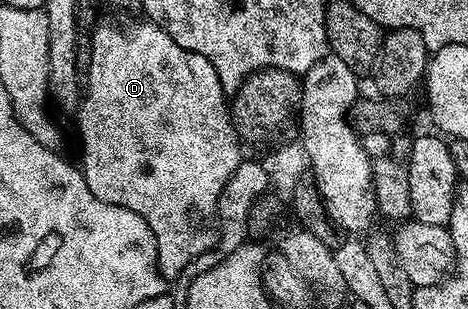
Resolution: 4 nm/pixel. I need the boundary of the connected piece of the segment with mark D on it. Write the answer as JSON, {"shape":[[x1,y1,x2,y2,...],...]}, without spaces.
{"shape":[[103,22,94,27,89,36,91,38,90,72,87,75,85,72,84,94,81,96,80,106,76,112,78,135,82,138,80,170,86,179,88,189,92,189,92,193,97,199,112,205,120,205,124,209,132,209,132,213,140,213,140,217,144,217,144,221,148,221,148,229,152,229,152,233,156,237,158,272,161,273,163,279,173,281,174,278,177,280,181,276,184,268,195,262,193,259,200,258,205,251,213,249,214,242,216,244,219,242,220,231,216,226,218,199,228,185,228,177,232,177,232,173,236,173,238,164,243,162,244,155,238,148,240,140,234,123,230,119,228,93,220,85,220,77,216,77,216,69,212,69,212,61,208,61,208,57,204,57,200,53,192,53,188,49,176,45,176,41,172,41,172,37,168,37,168,33,164,33,164,29,160,29,154,23,141,22,135,27,113,27,112,24]]}

